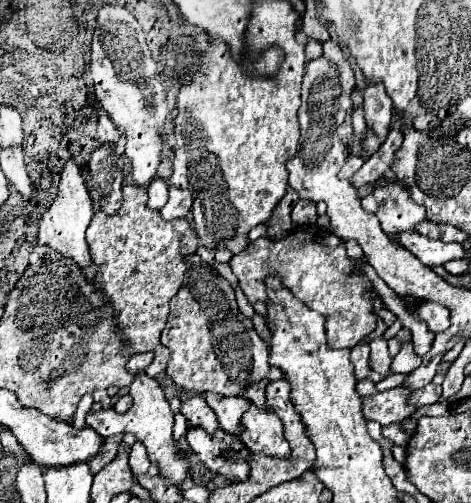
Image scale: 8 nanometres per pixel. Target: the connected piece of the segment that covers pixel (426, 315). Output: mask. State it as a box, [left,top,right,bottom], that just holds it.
[400,296,450,334]

